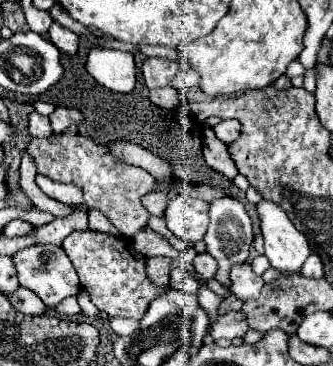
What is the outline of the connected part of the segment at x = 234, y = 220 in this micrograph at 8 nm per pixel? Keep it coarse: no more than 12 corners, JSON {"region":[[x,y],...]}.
{"region":[[231,197],[211,201],[207,253],[215,279],[229,287],[229,269],[247,261],[251,219]]}

